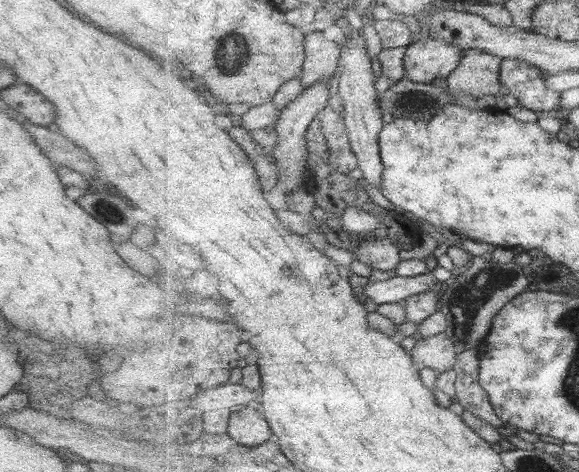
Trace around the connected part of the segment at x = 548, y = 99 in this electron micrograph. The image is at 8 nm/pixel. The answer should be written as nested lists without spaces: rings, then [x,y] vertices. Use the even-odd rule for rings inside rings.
[[[520,59],[502,60],[500,77],[521,105],[535,113],[560,109],[562,93],[551,90],[541,77],[542,70]]]

